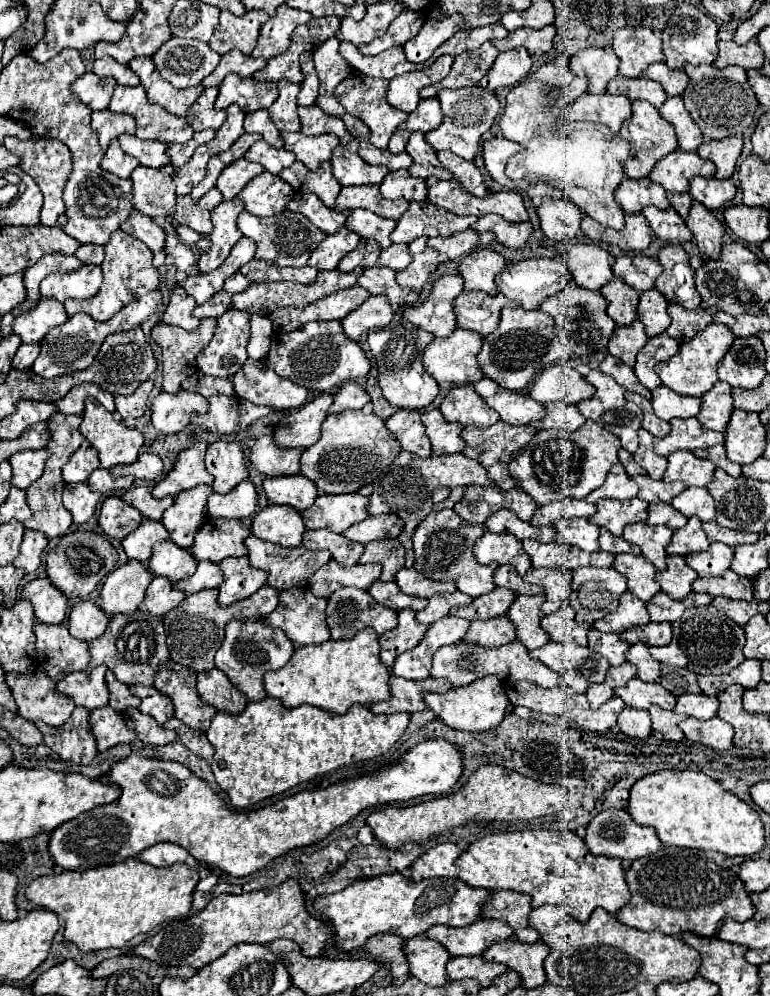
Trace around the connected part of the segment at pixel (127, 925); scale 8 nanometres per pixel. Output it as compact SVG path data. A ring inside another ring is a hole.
M134 857L82 873L62 871L60 875L38 877L28 885L26 899L54 911L64 921L64 939L88 953L124 947L132 937L148 933L168 919L186 917L196 883L198 871L184 863L158 869Z

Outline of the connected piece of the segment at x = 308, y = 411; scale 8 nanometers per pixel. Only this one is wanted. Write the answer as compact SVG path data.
M320 395L304 407L286 415L274 429L274 443L282 449L308 449L314 445L320 439L320 425L326 419L332 401L332 395Z

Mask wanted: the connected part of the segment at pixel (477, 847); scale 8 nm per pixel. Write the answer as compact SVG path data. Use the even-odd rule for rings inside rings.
M534 829L486 835L474 841L458 857L456 865L460 867L460 879L470 887L528 893L534 907L548 903L562 905L566 913L580 923L588 921L596 907L618 913L630 901L622 861L592 855L584 839L568 831Z

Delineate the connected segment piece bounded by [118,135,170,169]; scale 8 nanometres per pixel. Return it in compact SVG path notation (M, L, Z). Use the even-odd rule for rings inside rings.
M120 135L118 141L124 153L136 157L144 167L162 169L164 165L170 163L166 155L166 147L160 145L158 141L140 141L138 137L128 137L128 135Z

